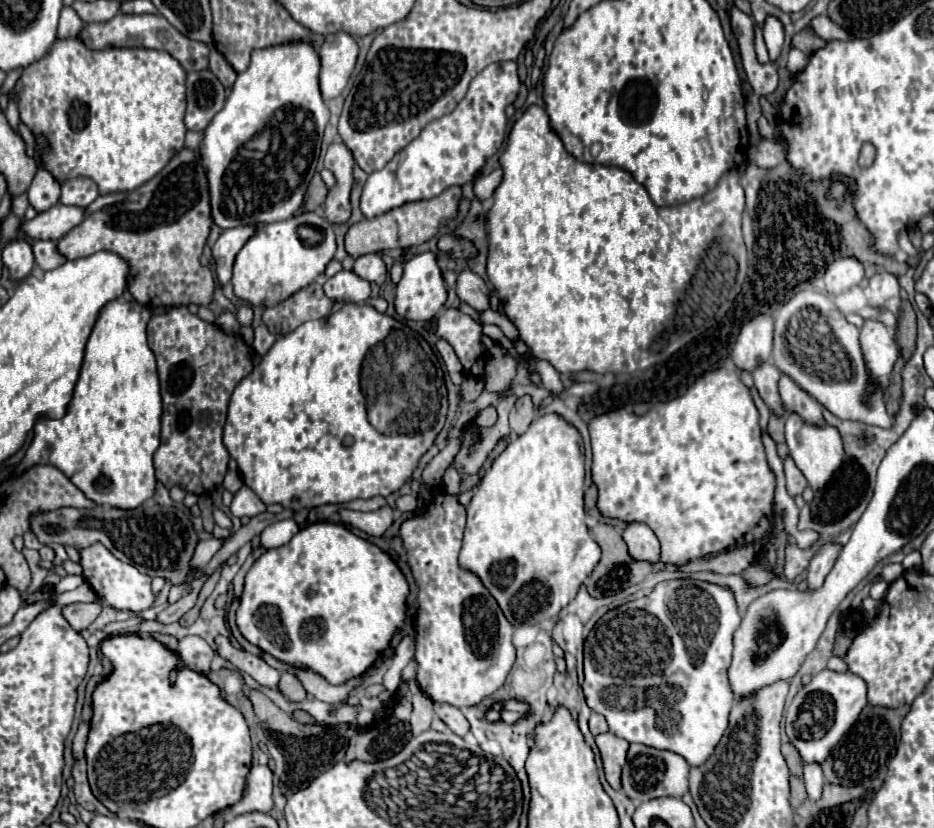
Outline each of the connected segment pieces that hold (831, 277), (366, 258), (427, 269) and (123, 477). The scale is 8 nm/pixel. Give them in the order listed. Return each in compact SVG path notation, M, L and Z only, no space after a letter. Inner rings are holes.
M854 258L836 260L826 268L826 274L824 274L826 290L828 294L834 294L834 296L844 294L850 288L858 286L862 278L864 278L864 266Z
M364 254L364 256L358 256L356 258L356 264L354 264L354 272L368 280L368 282L376 282L378 286L384 284L386 280L386 264L382 262L382 258L378 254Z
M422 252L412 256L406 264L404 264L404 274L402 280L396 286L396 312L408 320L432 320L436 316L436 312L444 306L448 298L446 292L446 284L444 284L444 276L442 270L438 266L438 258L434 252Z
M114 300L110 304L106 304L98 316L98 322L90 334L90 340L86 344L86 354L84 354L84 364L82 364L82 370L80 370L80 378L76 382L76 388L74 388L74 398L70 400L68 404L68 412L62 420L48 420L48 418L40 418L34 426L34 440L24 456L24 460L20 462L20 466L16 468L16 474L24 472L28 466L34 466L34 464L52 464L56 466L60 472L64 472L64 476L68 476L82 492L88 500L92 500L94 504L106 504L106 506L112 506L112 508L120 508L120 510L134 510L138 508L140 504L144 504L146 500L150 500L156 492L156 470L154 470L154 452L156 448L160 446L160 416L162 416L162 400L160 400L160 386L158 386L158 372L156 372L156 360L154 360L154 354L152 350L148 348L148 342L146 342L146 324L150 320L150 310L142 304L136 304L136 302L120 302L120 300Z

